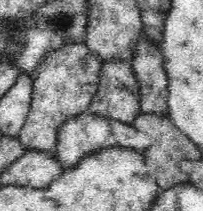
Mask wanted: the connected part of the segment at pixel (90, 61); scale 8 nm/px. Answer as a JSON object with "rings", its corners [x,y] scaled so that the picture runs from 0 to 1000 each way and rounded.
{"rings":[[[345,204],[227,246],[197,299],[148,351],[167,384],[153,507],[94,654],[128,711],[276,725],[281,616],[305,573],[429,526],[448,498],[463,441],[478,441],[502,294],[419,204]]]}

